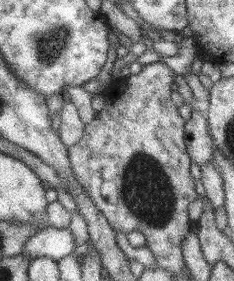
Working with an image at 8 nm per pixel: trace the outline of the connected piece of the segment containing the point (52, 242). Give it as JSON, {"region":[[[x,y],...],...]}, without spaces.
{"region":[[[51,224],[34,233],[25,243],[21,254],[30,260],[41,256],[58,262],[76,248],[74,235],[69,228],[58,229]]]}

